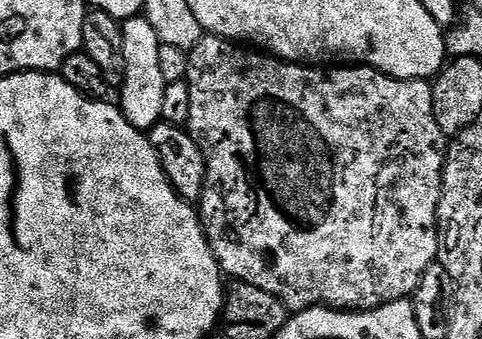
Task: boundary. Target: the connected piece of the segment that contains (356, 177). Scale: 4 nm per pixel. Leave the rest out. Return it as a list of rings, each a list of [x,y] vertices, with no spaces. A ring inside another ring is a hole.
[[[204,34],[188,52],[187,81],[190,86],[190,118],[186,127],[206,160],[206,186],[198,202],[200,223],[225,277],[250,282],[250,286],[281,300],[293,313],[317,306],[365,312],[395,300],[409,299],[415,293],[422,274],[431,264],[437,263],[440,251],[436,215],[440,209],[446,137],[442,130],[438,130],[438,122],[434,122],[429,81],[399,80],[367,66],[290,64],[271,54],[211,34]]]

